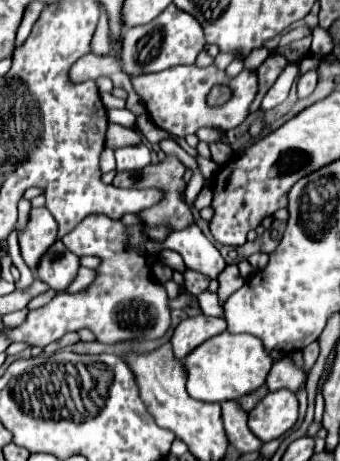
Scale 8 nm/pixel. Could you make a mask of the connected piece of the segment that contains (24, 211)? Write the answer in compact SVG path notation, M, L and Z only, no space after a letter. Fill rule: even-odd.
M21 199L18 203L18 223L17 230L23 231L26 227L29 212L31 210L31 203L27 199Z

